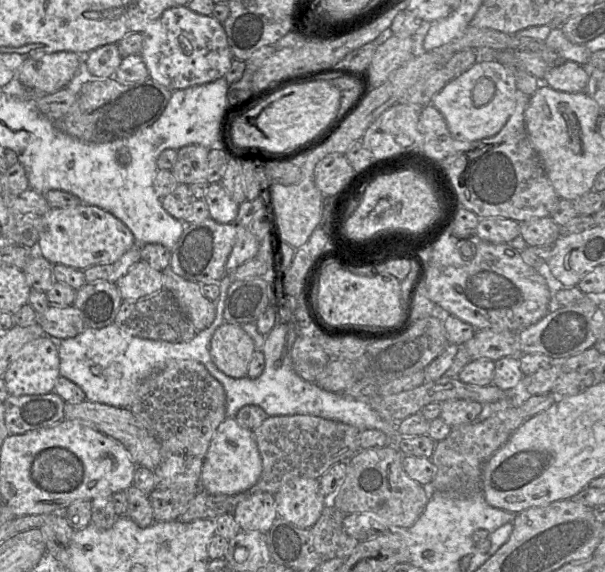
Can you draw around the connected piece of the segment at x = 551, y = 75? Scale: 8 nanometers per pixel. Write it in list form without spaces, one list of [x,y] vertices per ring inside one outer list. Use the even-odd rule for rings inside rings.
[[[563,62],[553,67],[544,77],[542,84],[567,93],[584,92],[588,84],[588,72],[575,62]]]

